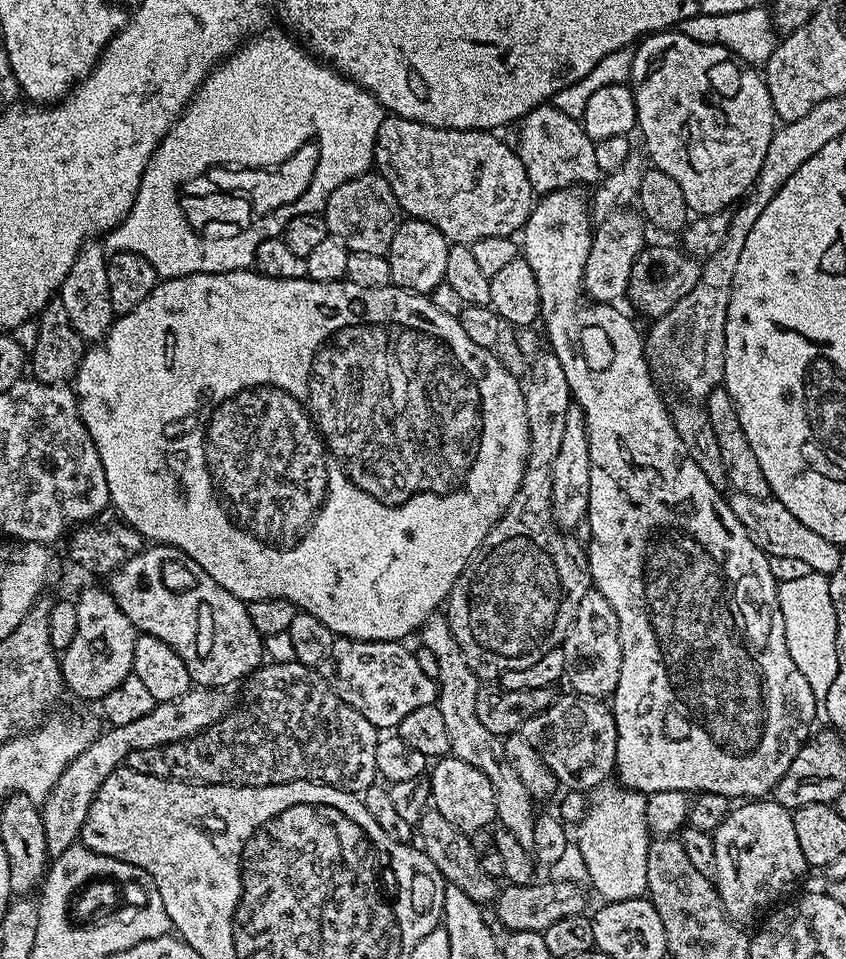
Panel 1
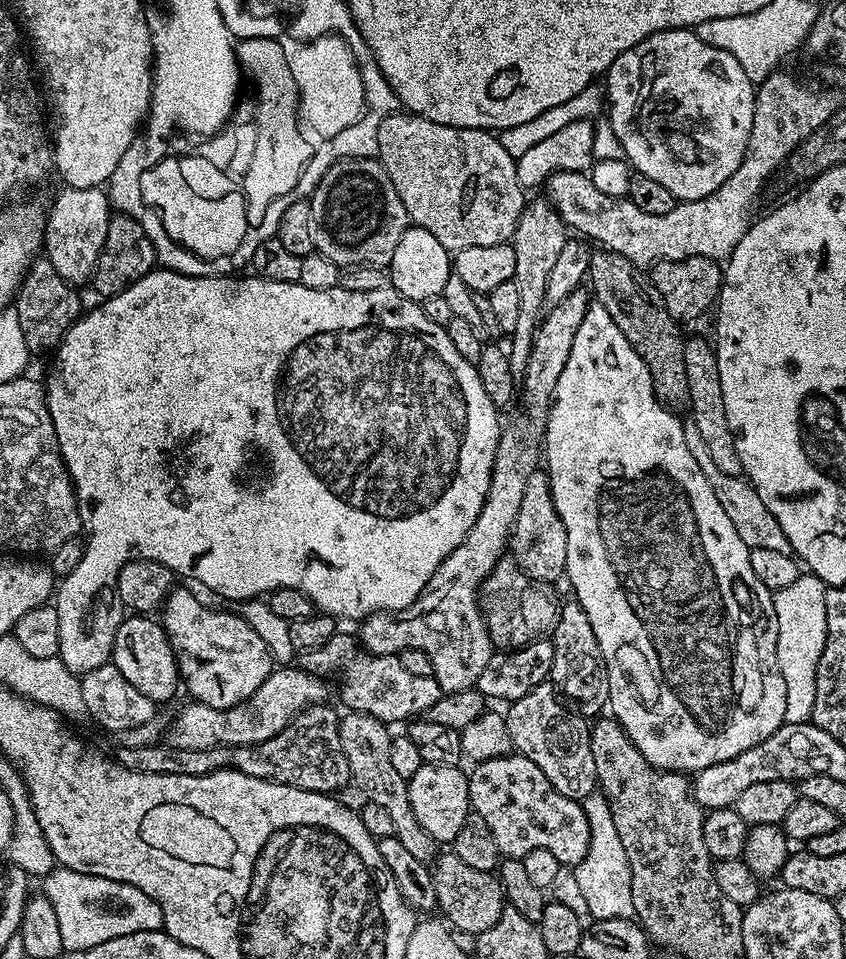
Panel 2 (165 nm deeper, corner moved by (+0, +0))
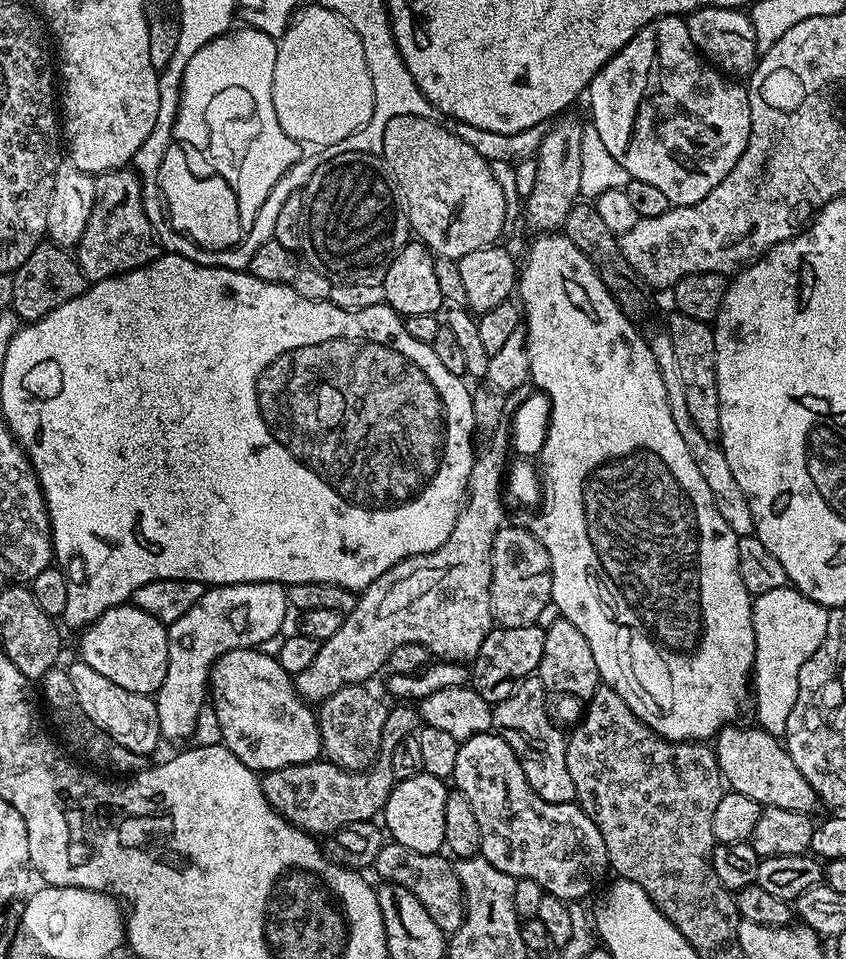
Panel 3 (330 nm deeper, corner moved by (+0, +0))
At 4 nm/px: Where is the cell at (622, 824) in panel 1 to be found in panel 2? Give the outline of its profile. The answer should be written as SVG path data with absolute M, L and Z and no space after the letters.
M595 792L582 803L590 825L590 846L587 847L585 858L573 869L578 887L581 888L581 893L595 920L631 919L635 912L629 858L626 856L626 850L623 849L622 838L618 835L617 827L614 826L607 797L603 793Z

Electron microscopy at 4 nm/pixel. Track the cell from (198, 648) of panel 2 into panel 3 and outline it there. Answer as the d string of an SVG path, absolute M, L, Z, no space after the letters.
M239 648L222 654L214 662L210 677L210 704L216 709L224 747L257 774L273 772L295 764L311 764L322 756L320 722L307 700L296 693L293 677L277 662L268 650Z

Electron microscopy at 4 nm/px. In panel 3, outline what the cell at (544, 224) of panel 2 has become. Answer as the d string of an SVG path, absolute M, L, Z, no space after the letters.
M568 118L557 119L544 133L540 148L534 157L534 186L526 194L525 200L528 201L524 200L522 204L524 216L536 234L552 234L563 229L566 214L581 199L582 134L585 125L576 120L564 119Z

